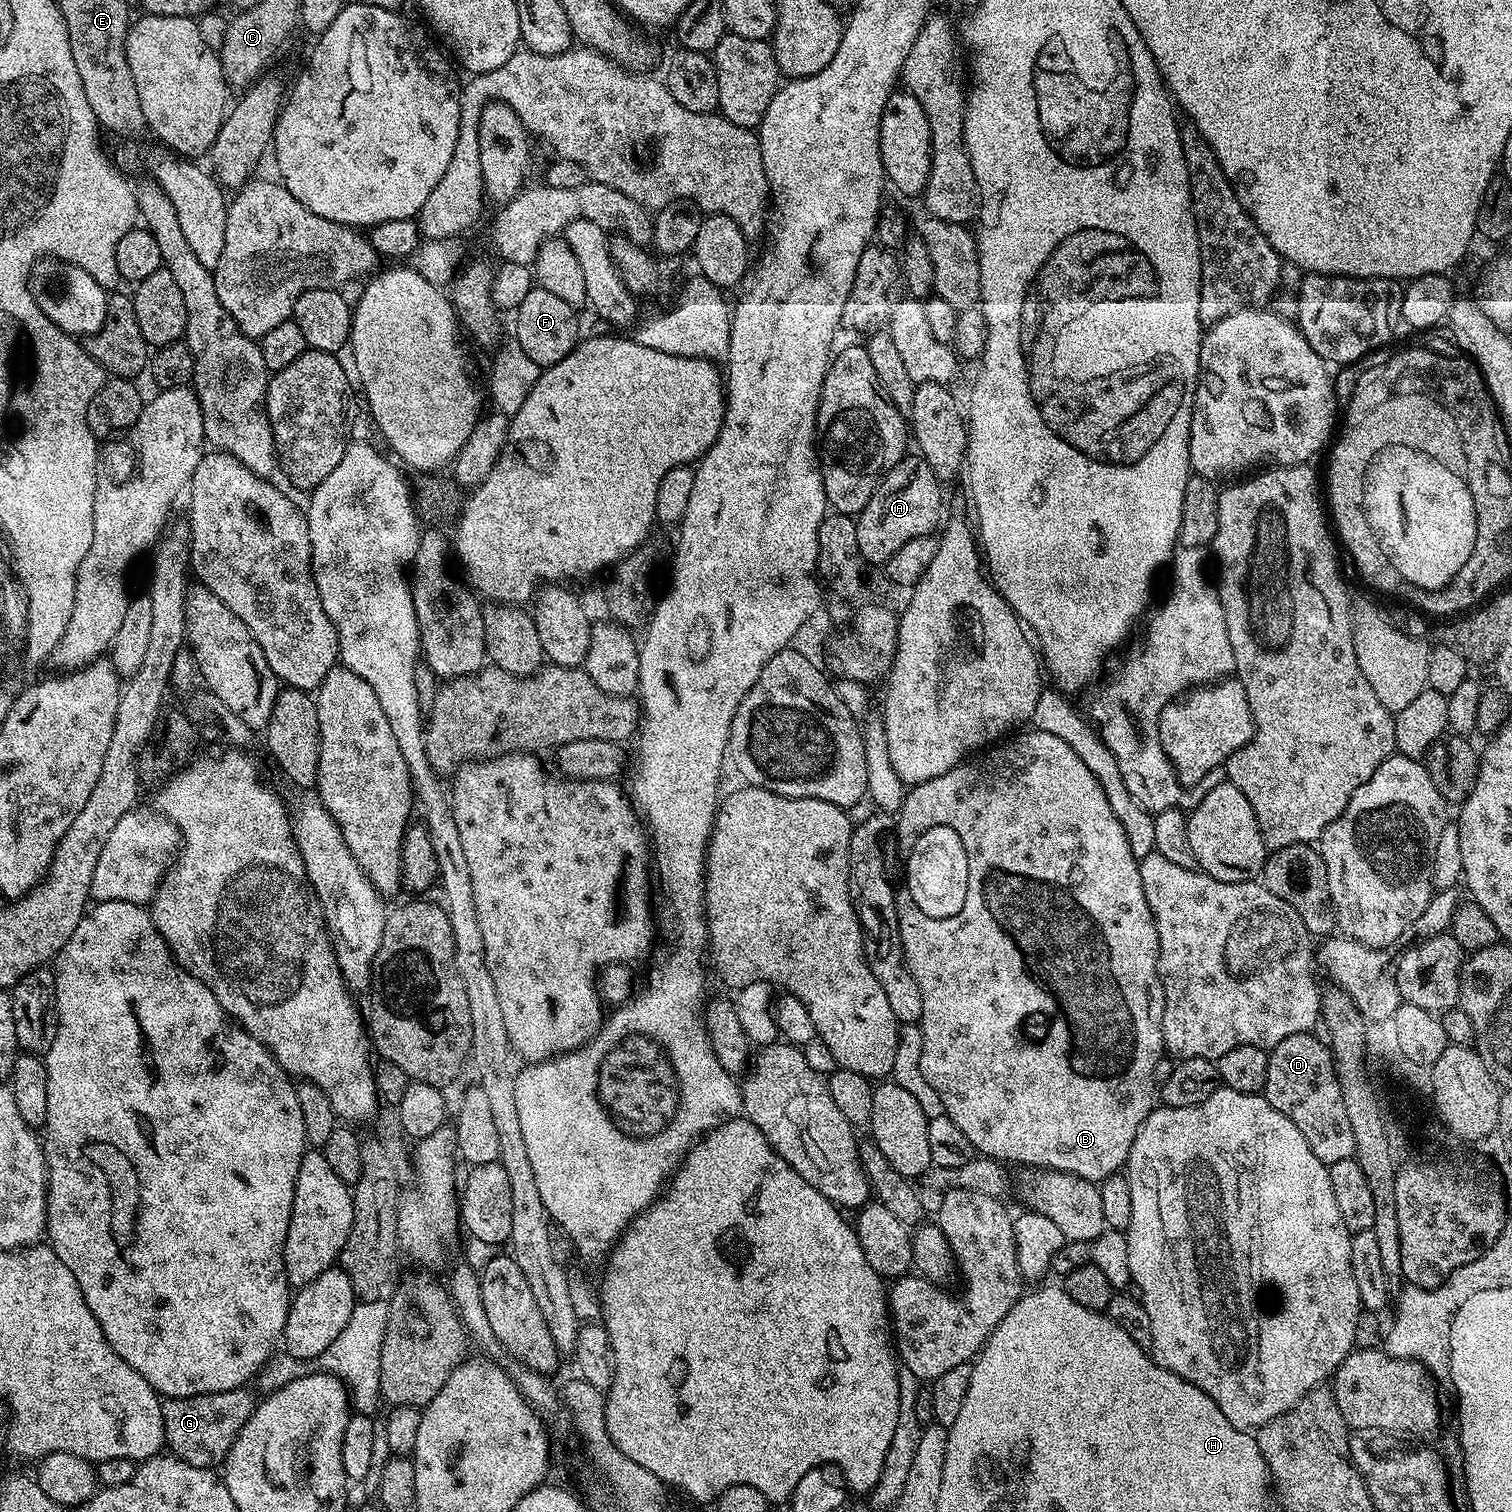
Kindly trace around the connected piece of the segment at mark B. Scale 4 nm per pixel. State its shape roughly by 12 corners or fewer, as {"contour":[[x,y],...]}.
{"contour":[[1017,731],[905,791],[922,1075],[981,1157],[1099,1182],[1158,1096],[1140,861]]}

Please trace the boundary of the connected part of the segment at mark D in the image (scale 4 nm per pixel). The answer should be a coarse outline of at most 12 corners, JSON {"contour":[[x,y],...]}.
{"contour":[[1312,1032],[1268,1052],[1262,1093],[1327,1165],[1356,1155],[1332,1051]]}

